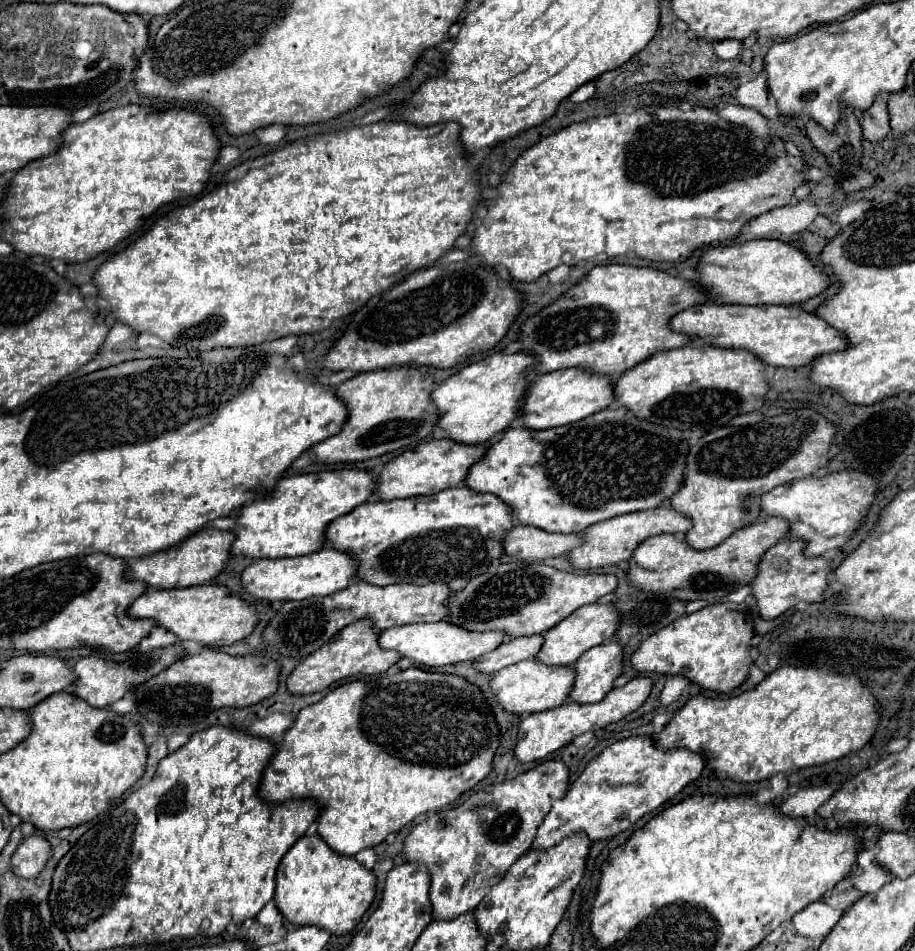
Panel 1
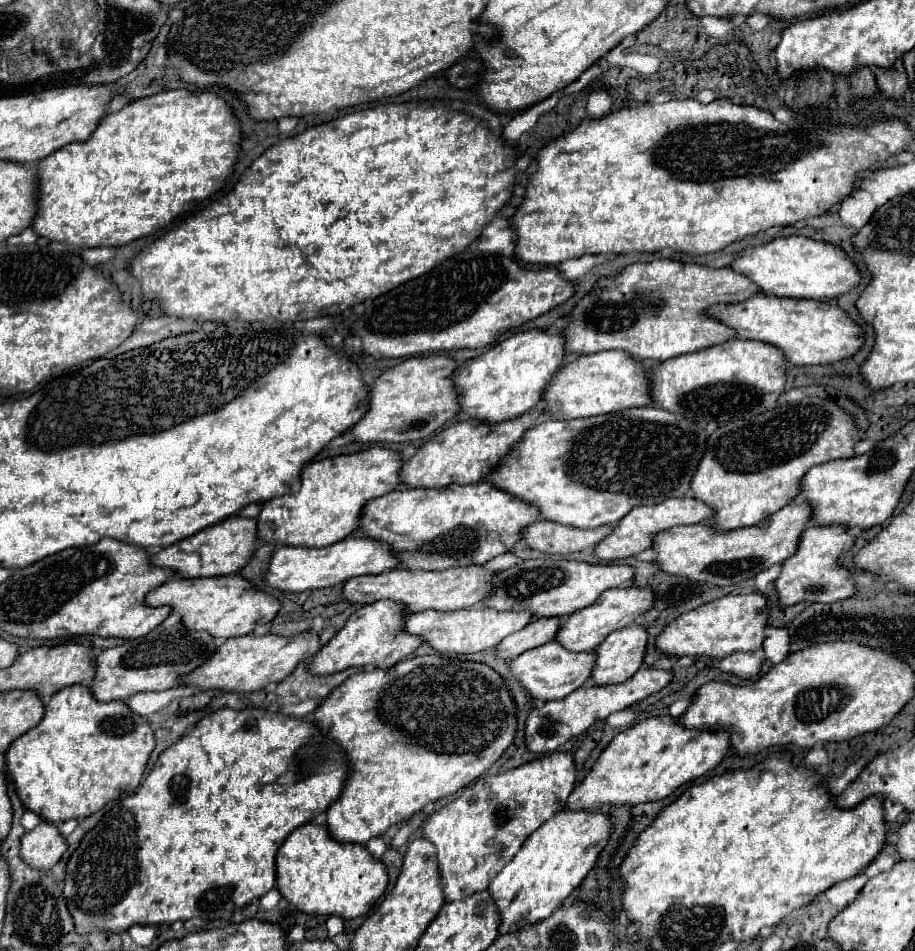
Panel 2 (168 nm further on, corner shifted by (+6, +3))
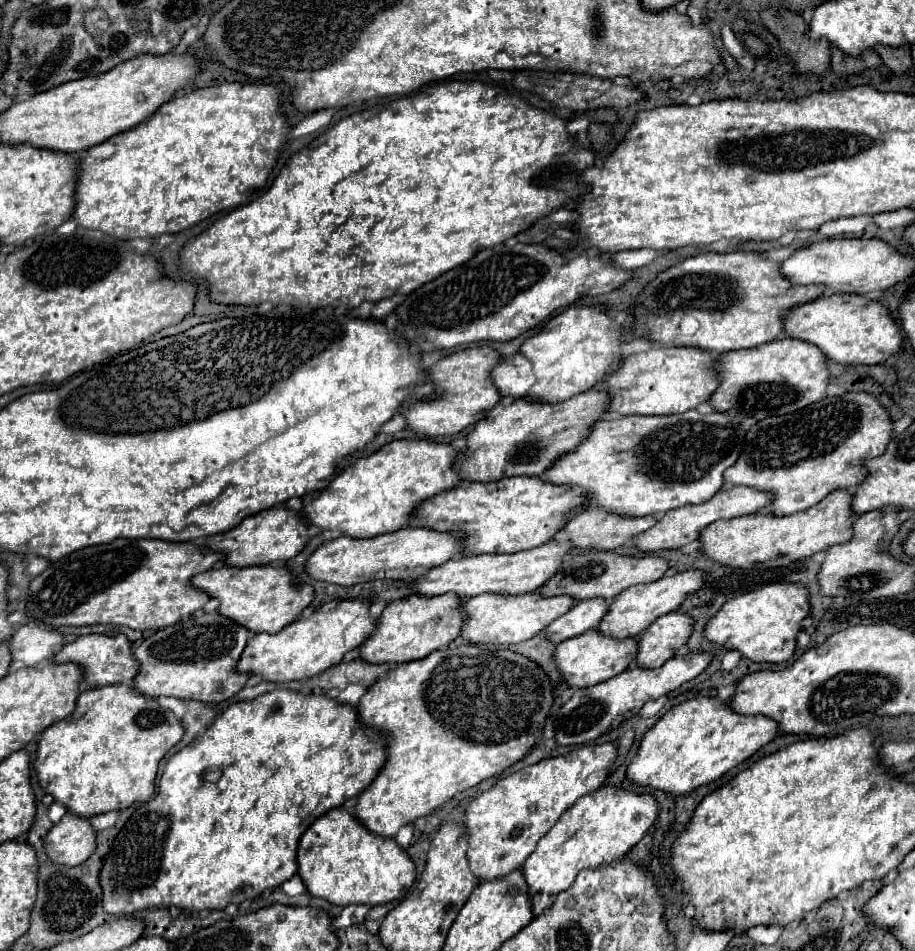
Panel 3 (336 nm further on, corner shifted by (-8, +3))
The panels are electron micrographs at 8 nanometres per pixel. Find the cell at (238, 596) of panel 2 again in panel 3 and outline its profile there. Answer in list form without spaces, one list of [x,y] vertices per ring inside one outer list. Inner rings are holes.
[[[220,564],[220,568],[212,568],[208,572],[196,574],[192,578],[192,584],[208,592],[212,598],[220,600],[220,608],[218,608],[220,614],[236,620],[238,624],[252,630],[254,634],[278,632],[280,628],[298,620],[302,610],[310,606],[310,602],[314,600],[314,586],[296,584],[292,572],[282,564],[248,566],[248,568],[234,568],[234,566]]]

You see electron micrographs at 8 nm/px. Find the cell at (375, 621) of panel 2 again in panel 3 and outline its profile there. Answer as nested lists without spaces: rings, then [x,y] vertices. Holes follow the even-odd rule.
[[[412,594],[388,604],[378,620],[376,632],[360,646],[360,658],[372,664],[400,664],[426,658],[430,652],[450,644],[460,636],[460,626],[464,624],[464,614],[456,610],[460,602],[464,602],[464,598],[456,598],[456,594],[442,594],[440,598]]]

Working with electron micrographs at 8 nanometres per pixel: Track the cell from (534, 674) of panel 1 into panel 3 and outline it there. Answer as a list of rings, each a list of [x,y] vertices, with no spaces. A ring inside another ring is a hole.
[[[592,630],[592,632],[586,632],[586,634],[560,642],[554,652],[554,658],[556,658],[560,672],[564,674],[564,680],[572,688],[588,688],[592,684],[600,684],[600,682],[624,672],[626,668],[630,668],[630,664],[636,660],[636,654],[638,654],[638,638],[614,640],[612,636],[604,636],[596,630]]]

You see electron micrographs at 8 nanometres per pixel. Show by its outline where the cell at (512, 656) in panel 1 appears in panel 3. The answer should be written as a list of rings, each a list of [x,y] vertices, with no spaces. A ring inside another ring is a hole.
[[[588,598],[580,600],[576,606],[572,606],[564,616],[556,618],[548,628],[548,638],[552,642],[562,642],[572,636],[584,634],[588,630],[596,630],[602,618],[606,616],[610,608],[610,602],[604,598]]]

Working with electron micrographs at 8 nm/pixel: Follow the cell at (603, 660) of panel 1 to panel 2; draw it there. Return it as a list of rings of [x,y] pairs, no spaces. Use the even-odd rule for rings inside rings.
[[[628,626],[606,636],[594,650],[596,662],[590,674],[594,686],[610,686],[628,680],[642,664],[646,646],[646,630],[642,626]]]

